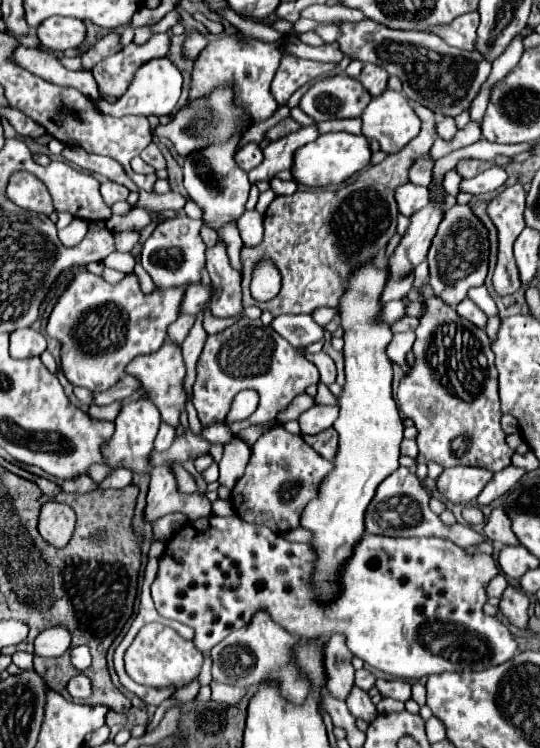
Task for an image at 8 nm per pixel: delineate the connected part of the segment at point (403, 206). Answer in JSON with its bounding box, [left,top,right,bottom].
[395,182,429,218]

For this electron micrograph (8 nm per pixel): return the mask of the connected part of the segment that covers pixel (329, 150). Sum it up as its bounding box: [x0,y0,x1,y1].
[291,132,371,188]

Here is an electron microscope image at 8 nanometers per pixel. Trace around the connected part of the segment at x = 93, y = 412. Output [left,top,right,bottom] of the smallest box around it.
[87,400,123,420]

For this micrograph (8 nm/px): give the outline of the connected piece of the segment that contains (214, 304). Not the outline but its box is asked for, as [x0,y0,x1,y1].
[205,240,241,318]

